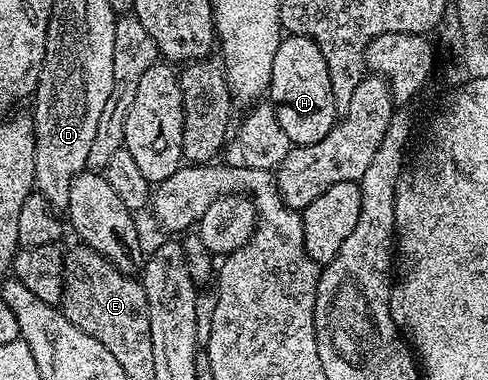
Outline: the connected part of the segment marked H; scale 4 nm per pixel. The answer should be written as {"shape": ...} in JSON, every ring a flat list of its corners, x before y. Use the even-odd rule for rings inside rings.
{"shape":[[286,36,279,43,279,51,275,51,275,64,271,66,271,83,268,100,273,104,275,115,279,115,279,124,287,131,287,139,294,145,310,145,319,143,327,131,331,131,339,114,335,107,335,99,331,95,331,75,327,75,327,59,323,59,323,51,309,37]]}

